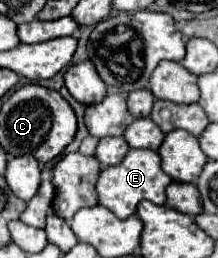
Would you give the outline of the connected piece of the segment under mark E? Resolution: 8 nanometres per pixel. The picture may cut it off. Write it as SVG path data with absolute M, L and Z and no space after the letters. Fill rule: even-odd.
M128 150L124 160L116 166L104 168L100 172L100 178L96 182L98 202L112 210L118 218L128 218L136 212L136 206L140 200L150 200L154 204L166 202L166 186L172 182L172 178L160 168L160 156L154 150Z

